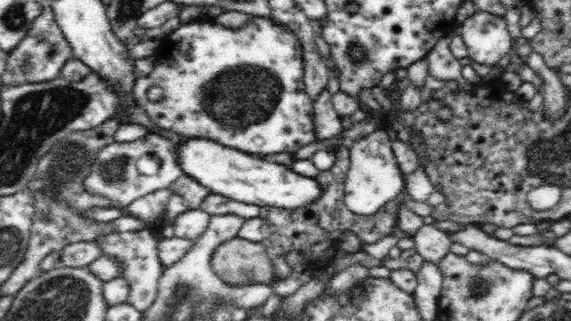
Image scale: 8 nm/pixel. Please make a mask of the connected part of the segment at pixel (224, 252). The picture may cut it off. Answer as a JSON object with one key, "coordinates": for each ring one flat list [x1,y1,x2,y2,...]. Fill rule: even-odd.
{"coordinates":[[241,237,220,243,210,266,224,283,250,285,276,281,274,266,263,242,252,243]]}

